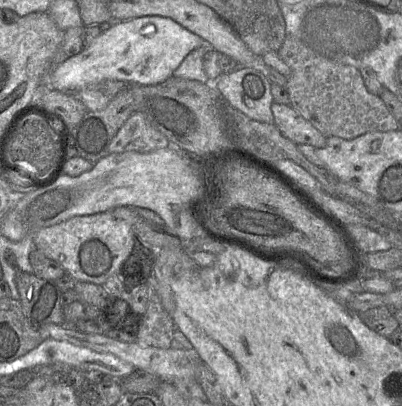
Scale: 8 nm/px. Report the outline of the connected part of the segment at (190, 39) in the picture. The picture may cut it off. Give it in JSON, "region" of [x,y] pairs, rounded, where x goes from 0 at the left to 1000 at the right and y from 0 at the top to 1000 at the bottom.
{"region":[[[356,39],[286,52],[206,123],[132,167],[107,202],[112,219],[189,227],[266,197],[343,209],[391,209],[430,187],[458,143],[495,116],[522,108],[433,49],[403,39]]]}

